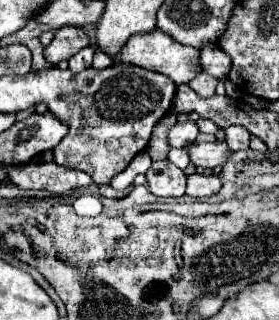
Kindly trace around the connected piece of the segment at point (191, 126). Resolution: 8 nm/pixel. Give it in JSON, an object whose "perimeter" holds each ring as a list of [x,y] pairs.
{"perimeter":[[[187,120],[187,122],[177,122],[171,132],[169,132],[169,144],[173,148],[177,146],[189,146],[195,142],[195,138],[199,136],[199,126],[195,120]]]}

